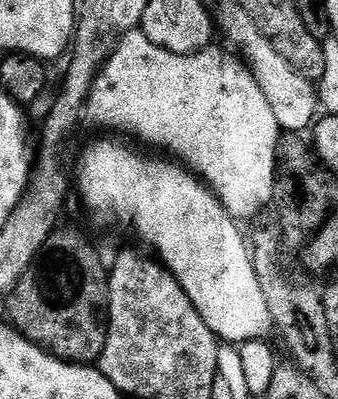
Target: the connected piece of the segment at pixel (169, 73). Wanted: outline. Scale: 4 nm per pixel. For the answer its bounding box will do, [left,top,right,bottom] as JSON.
[86,30,281,222]

